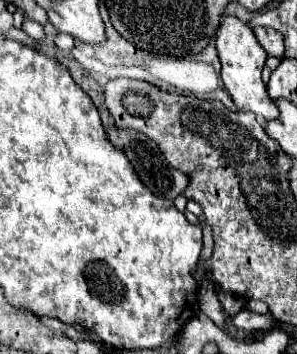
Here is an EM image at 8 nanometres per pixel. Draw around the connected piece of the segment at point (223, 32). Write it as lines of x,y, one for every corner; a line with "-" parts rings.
226,16
216,34
216,48
222,62
222,80
224,80
226,92
232,96
236,106
238,108
246,106
248,110
252,110
256,116
262,116
264,120
278,118
278,106
268,96
268,90
260,78
260,72
266,62
266,52
256,40
252,28
246,22
238,20
236,16

